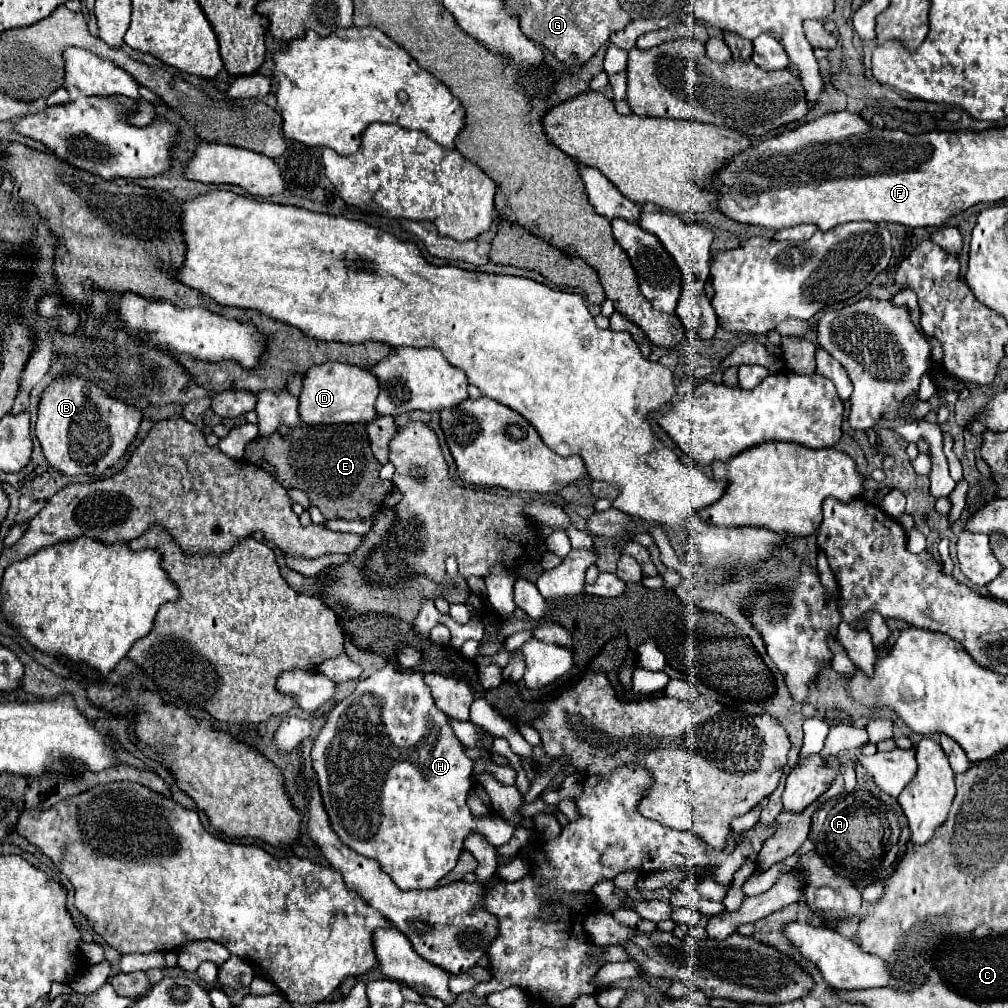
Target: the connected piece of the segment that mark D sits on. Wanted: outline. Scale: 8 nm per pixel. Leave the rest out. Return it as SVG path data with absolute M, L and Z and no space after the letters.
M326 362L322 366L312 366L302 380L302 394L298 398L298 410L306 424L336 424L336 422L372 422L378 412L374 402L380 394L380 384L374 374L350 366Z

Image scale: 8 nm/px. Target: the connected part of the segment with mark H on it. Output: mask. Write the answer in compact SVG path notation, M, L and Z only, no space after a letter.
M404 648L398 652L398 662L406 668L404 672L396 664L388 662L384 668L358 682L354 694L338 702L328 712L328 722L312 748L312 766L318 776L318 786L332 830L344 844L348 844L350 850L378 860L380 868L400 890L436 888L438 882L456 866L462 842L470 830L480 832L494 848L510 842L516 830L494 812L480 820L472 818L470 808L466 806L466 796L472 788L468 780L472 760L464 754L460 740L452 734L446 716L436 708L434 698L422 680L424 674L408 670L414 668L420 658L420 650Z

